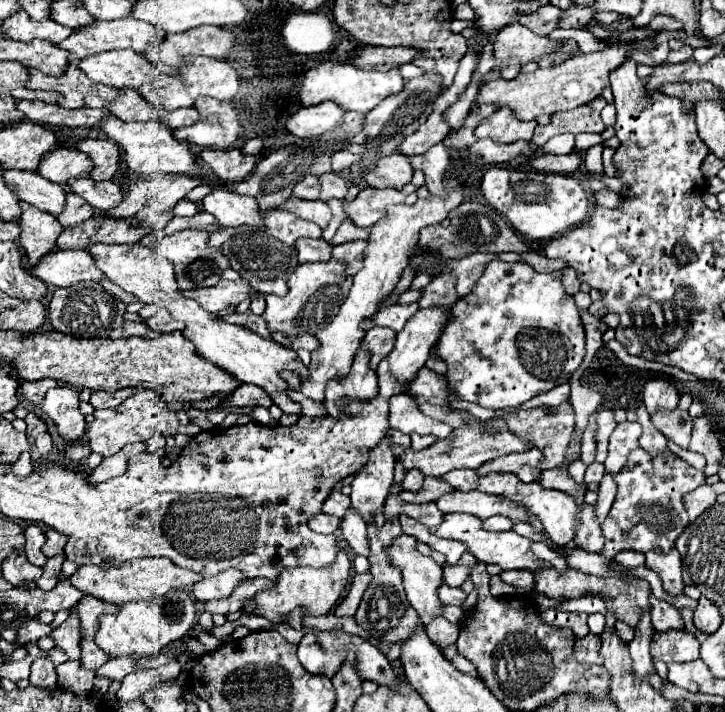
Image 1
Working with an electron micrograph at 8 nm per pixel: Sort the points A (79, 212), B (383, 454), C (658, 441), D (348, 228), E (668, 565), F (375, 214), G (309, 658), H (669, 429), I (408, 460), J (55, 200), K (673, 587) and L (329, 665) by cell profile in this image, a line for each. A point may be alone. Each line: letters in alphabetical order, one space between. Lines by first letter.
A
B
C
D
E K
F
G L
H
I
J

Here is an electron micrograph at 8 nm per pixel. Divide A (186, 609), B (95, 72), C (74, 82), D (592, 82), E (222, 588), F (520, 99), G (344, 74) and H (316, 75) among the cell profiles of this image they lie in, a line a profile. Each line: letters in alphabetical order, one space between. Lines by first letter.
A
B
C
D F
E
G H

